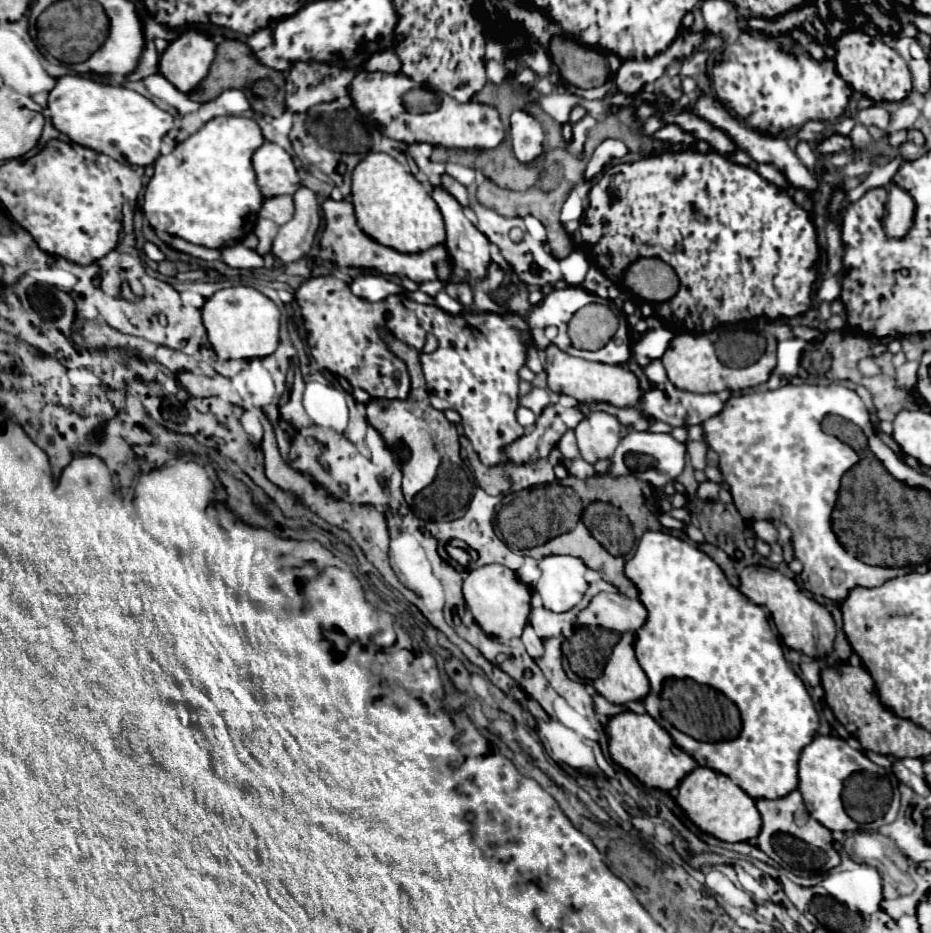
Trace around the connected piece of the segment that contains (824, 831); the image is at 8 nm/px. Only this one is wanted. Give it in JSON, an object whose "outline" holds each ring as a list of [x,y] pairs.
{"outline":[[[791,791],[789,795],[775,799],[775,801],[757,799],[755,807],[763,819],[763,827],[757,837],[757,845],[761,851],[765,851],[765,841],[773,833],[789,833],[789,835],[793,835],[809,845],[821,847],[821,849],[825,849],[833,843],[831,831],[827,827],[819,825],[819,821],[815,821],[807,813],[799,791]]]}

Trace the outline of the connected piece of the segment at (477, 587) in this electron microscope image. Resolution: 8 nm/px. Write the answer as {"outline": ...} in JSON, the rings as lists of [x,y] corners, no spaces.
{"outline":[[[485,565],[469,571],[463,583],[463,595],[469,611],[473,613],[477,625],[483,633],[501,639],[521,637],[523,627],[531,613],[531,591],[525,583],[521,583],[515,573],[503,565]]]}

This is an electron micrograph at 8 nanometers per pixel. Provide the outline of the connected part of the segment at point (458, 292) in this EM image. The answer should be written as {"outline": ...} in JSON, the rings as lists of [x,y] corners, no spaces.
{"outline":[[[469,283],[455,285],[455,299],[459,299],[463,305],[471,305],[473,303],[473,287]]]}

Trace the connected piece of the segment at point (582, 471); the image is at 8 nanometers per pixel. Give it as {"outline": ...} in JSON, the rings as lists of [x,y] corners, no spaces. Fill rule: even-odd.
{"outline":[[[573,459],[569,465],[567,465],[567,471],[577,477],[577,479],[587,479],[587,477],[593,477],[595,475],[595,469],[583,461],[583,459]]]}

